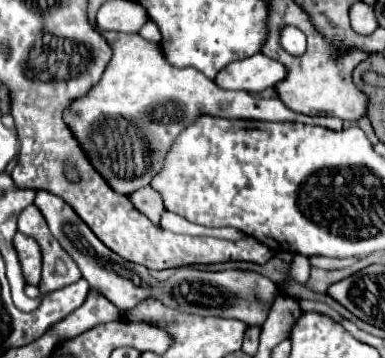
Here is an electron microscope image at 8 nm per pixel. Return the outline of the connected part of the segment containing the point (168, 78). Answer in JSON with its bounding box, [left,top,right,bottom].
[64,30,342,194]

